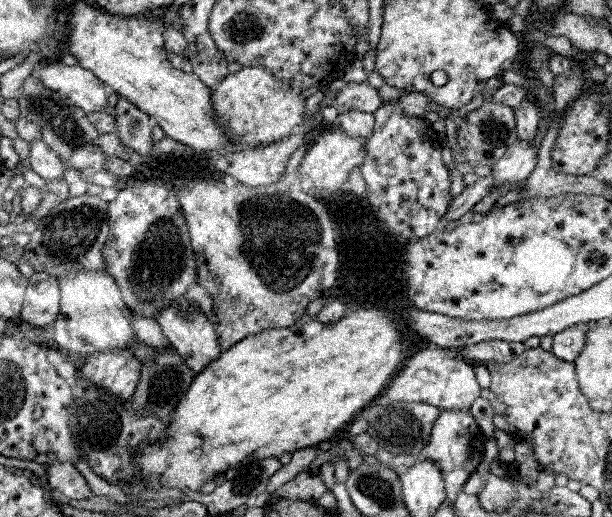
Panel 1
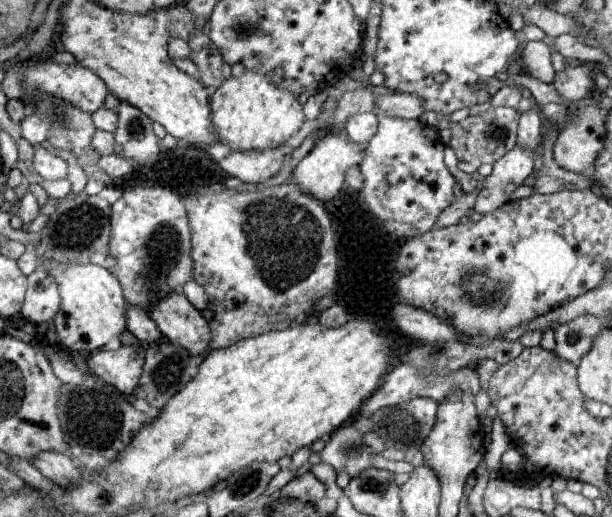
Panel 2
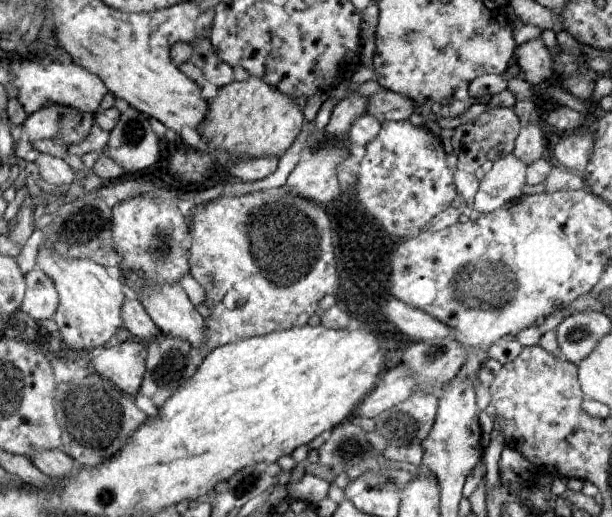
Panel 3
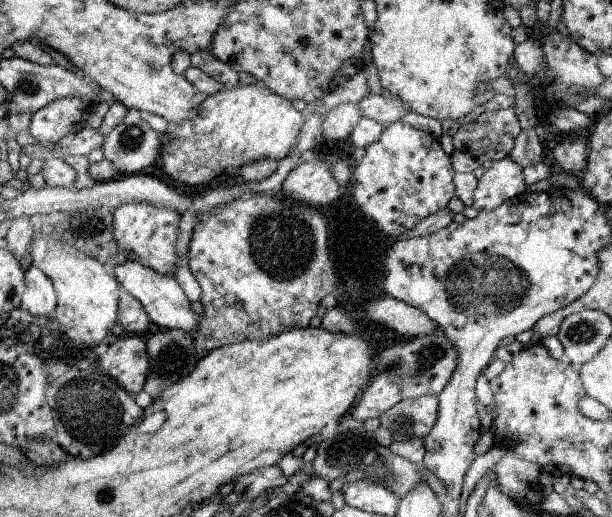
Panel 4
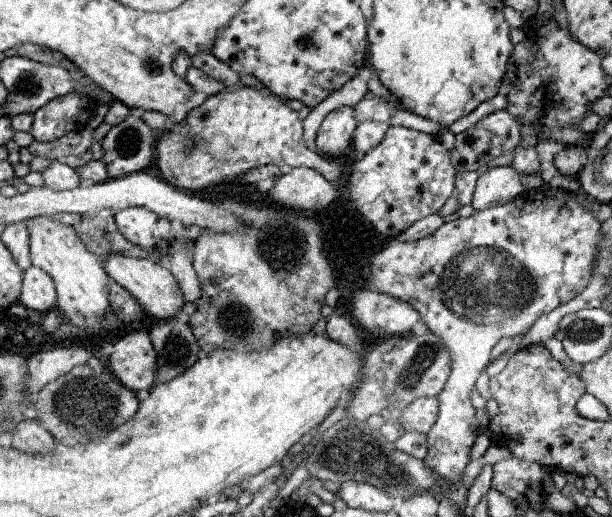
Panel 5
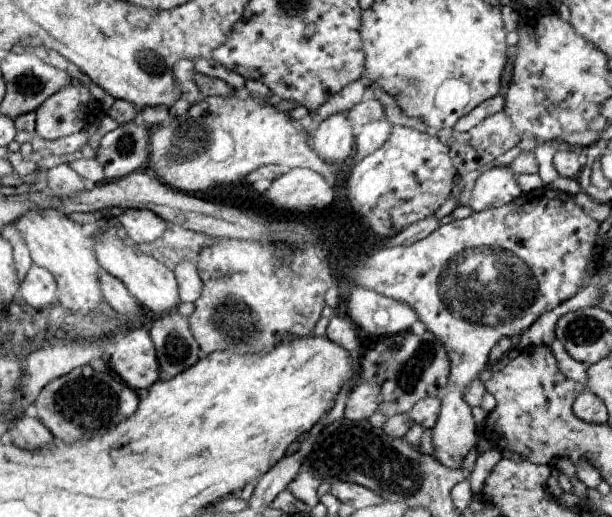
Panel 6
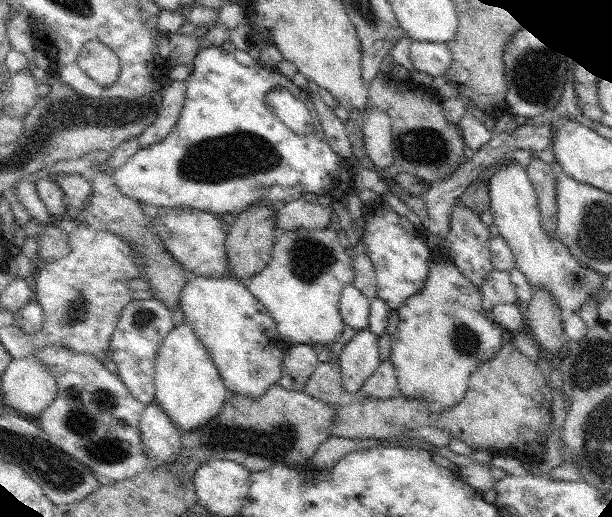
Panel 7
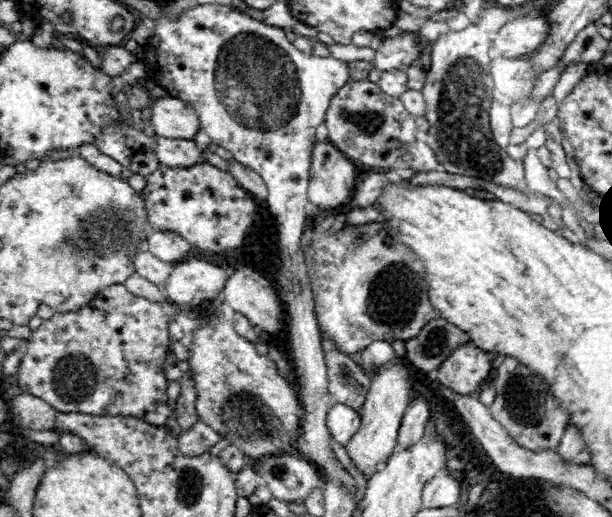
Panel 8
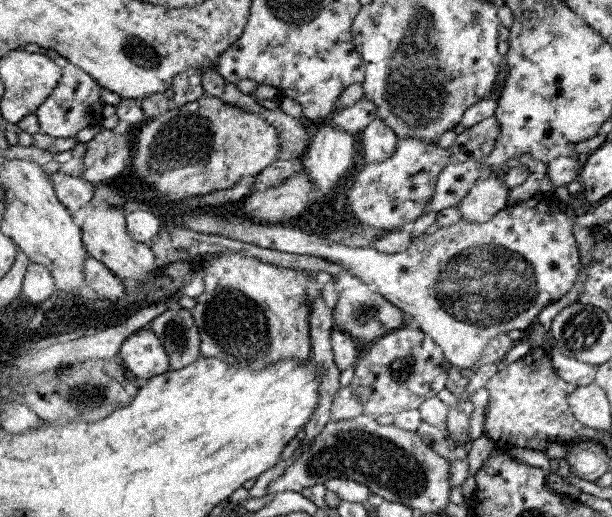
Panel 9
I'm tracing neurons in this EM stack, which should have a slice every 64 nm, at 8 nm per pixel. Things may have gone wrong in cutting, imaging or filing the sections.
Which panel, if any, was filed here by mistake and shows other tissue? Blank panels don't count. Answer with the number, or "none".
7

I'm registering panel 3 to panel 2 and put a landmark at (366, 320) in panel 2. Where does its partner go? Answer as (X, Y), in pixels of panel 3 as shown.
(366, 320)

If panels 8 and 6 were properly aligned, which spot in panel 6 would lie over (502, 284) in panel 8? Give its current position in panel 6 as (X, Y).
(202, 426)

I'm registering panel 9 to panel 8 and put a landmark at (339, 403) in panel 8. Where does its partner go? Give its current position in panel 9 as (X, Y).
(161, 229)

